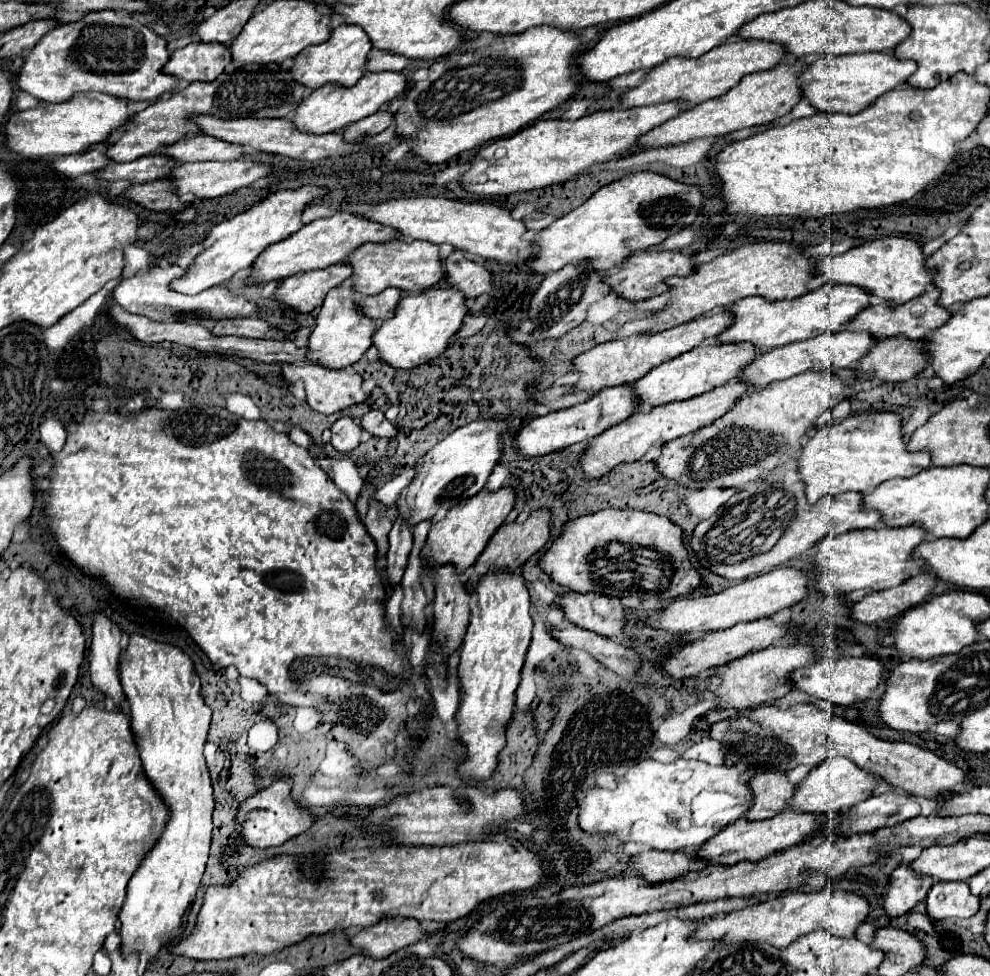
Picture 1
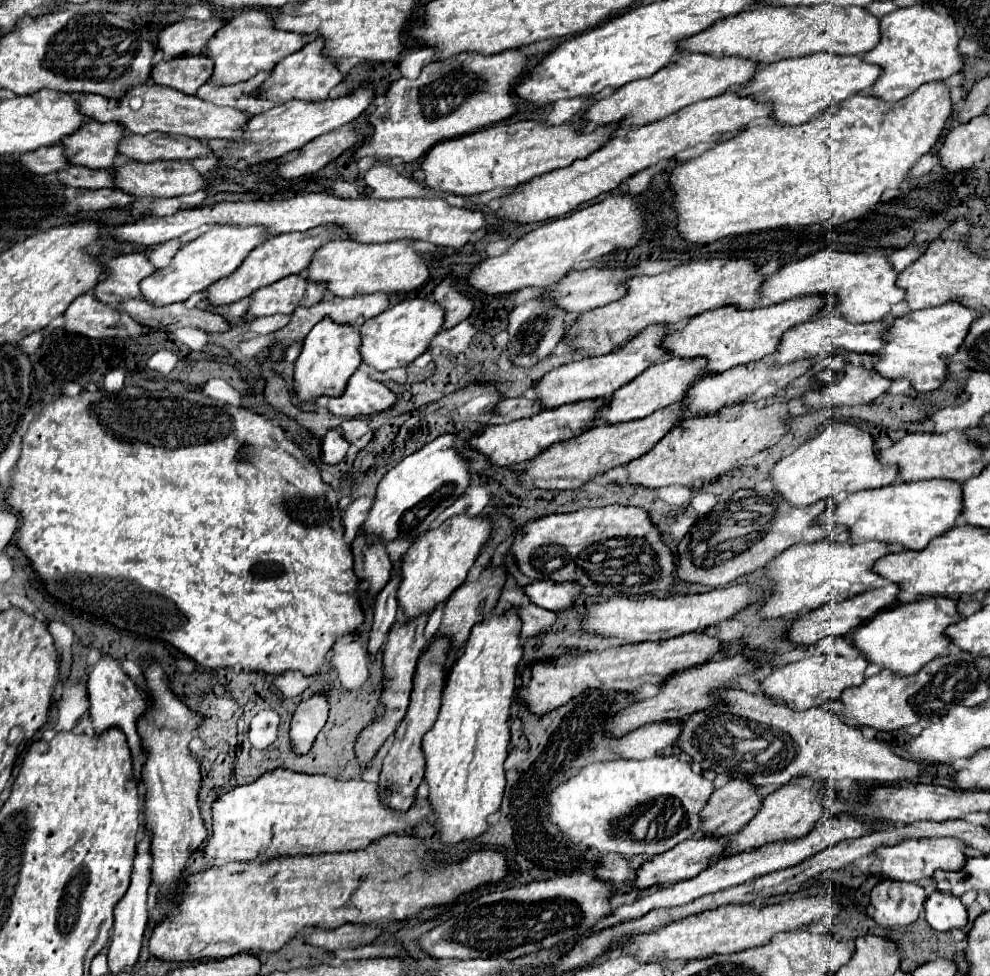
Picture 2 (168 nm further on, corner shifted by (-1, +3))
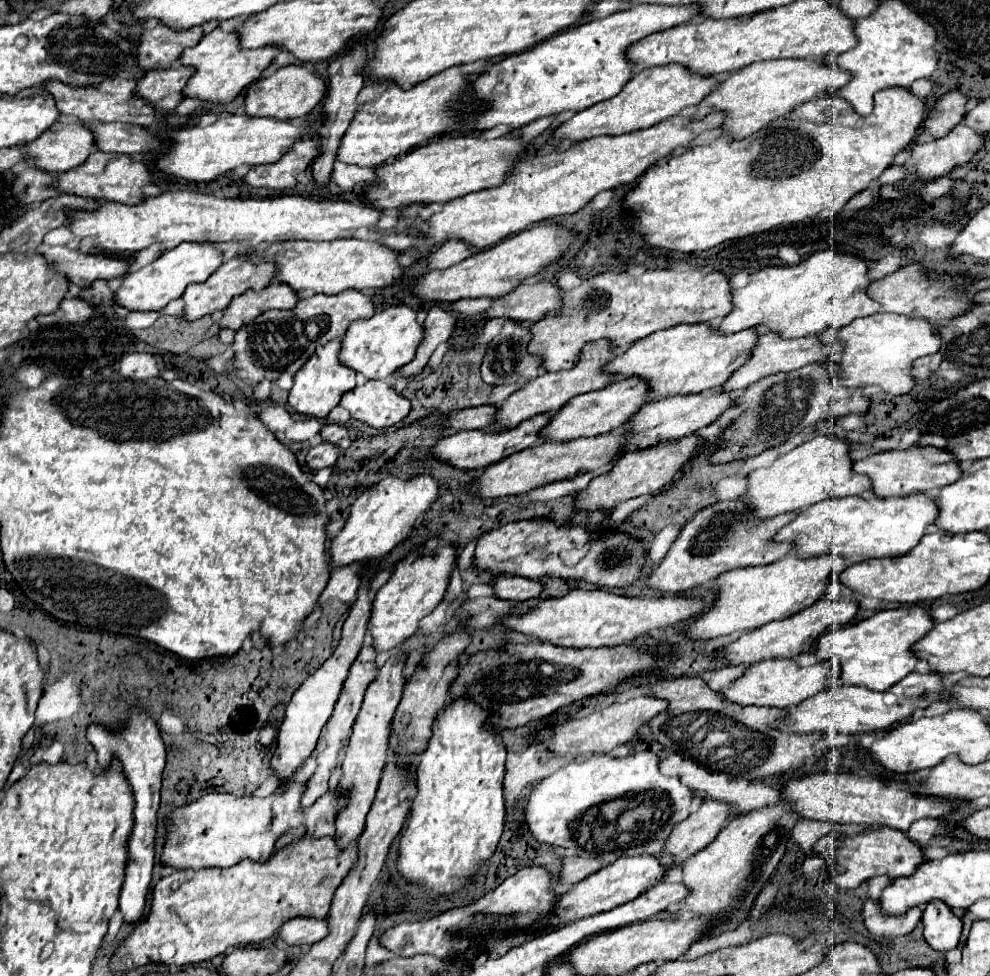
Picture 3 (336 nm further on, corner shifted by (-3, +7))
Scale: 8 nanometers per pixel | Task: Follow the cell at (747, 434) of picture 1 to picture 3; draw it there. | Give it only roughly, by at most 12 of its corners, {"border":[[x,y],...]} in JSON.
{"border":[[700,438],[628,450],[576,494],[578,510],[612,510],[654,494],[696,454]]}

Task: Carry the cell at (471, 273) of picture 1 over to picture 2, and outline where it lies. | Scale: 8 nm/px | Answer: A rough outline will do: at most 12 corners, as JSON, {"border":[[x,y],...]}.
{"border":[[448,274],[434,290],[434,300],[446,308],[452,328],[472,312],[472,300]]}

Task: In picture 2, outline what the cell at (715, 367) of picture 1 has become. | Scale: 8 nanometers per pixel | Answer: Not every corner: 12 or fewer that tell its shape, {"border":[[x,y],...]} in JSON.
{"border":[[668,358],[612,394],[598,416],[646,418],[684,400],[706,358]]}

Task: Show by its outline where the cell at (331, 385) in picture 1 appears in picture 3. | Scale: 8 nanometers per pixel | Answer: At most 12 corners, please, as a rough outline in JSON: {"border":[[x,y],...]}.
{"border":[[380,380],[346,392],[340,406],[372,428],[390,428],[410,402]]}

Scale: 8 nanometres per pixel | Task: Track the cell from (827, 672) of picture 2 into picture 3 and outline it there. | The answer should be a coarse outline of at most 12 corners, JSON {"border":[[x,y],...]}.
{"border":[[788,658],[744,670],[722,698],[792,708],[830,688],[832,664]]}

